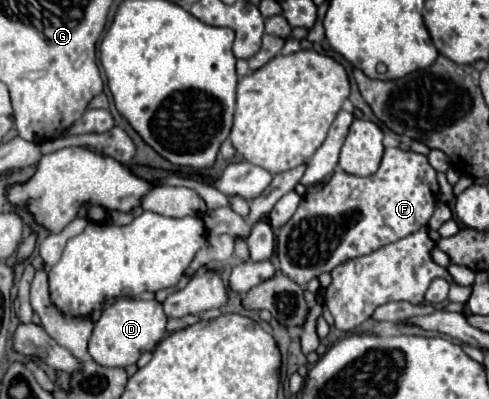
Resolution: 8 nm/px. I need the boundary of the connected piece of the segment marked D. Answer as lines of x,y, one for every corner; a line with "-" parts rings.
118,300
114,306
106,308
98,322
94,324
94,332
90,336
88,354
100,366
130,366
136,364
140,352
154,350
156,344
164,336
166,316
162,304
156,300

